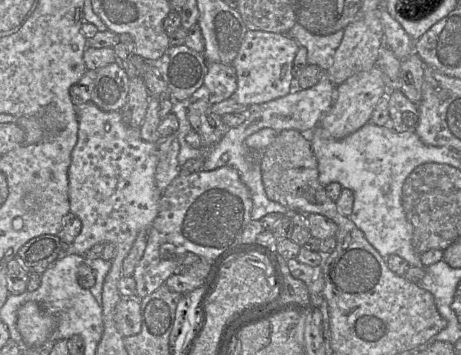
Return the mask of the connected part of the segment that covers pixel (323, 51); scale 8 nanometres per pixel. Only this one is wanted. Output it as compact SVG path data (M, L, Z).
M296 23L286 35L307 49L307 63L309 65L317 65L327 71L333 64L334 55L342 41L344 30L320 36L310 33L302 25Z

